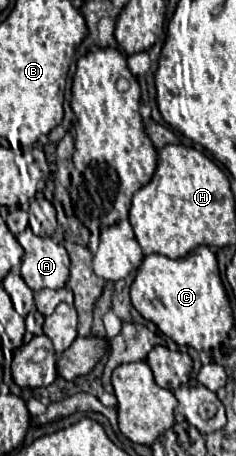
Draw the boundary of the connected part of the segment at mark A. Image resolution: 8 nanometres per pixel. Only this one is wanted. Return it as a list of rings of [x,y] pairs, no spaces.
[[[29,228],[17,236],[25,248],[21,276],[25,284],[39,292],[43,288],[63,288],[69,278],[69,254],[51,238],[39,238]]]

